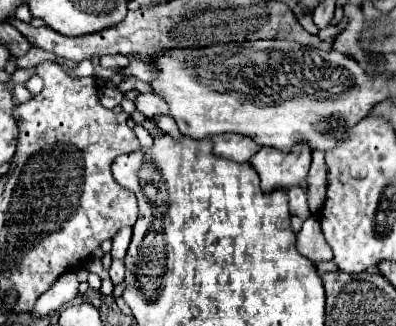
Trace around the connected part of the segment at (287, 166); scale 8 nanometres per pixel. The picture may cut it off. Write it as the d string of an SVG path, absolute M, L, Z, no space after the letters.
M262 147L248 163L256 169L262 181L262 191L268 195L274 189L290 189L308 177L310 149L294 149L294 153L278 153L278 149Z

